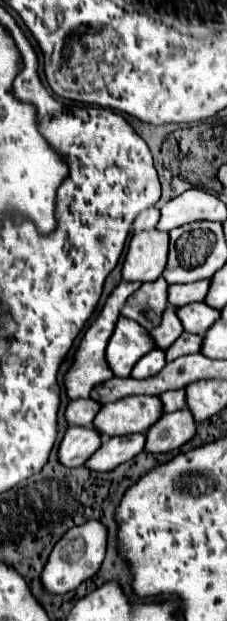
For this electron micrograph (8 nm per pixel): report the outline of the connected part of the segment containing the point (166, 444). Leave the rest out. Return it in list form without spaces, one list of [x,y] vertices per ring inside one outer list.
[[[186,409],[176,413],[162,415],[146,433],[144,451],[148,453],[168,453],[184,445],[188,439],[194,437],[196,423]]]

